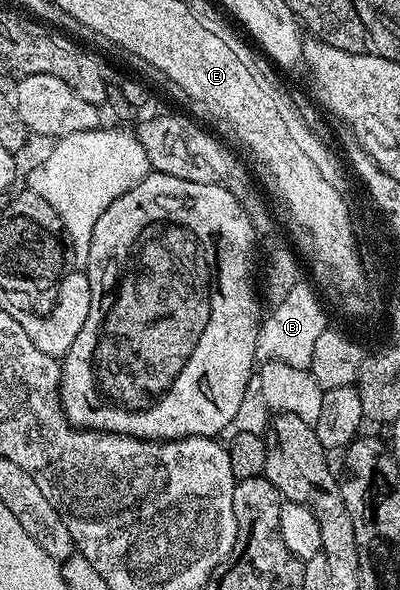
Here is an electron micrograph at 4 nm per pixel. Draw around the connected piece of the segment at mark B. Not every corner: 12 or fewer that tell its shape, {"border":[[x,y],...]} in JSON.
{"border":[[300,281],[266,312],[260,364],[308,370],[328,330],[319,299]]}

